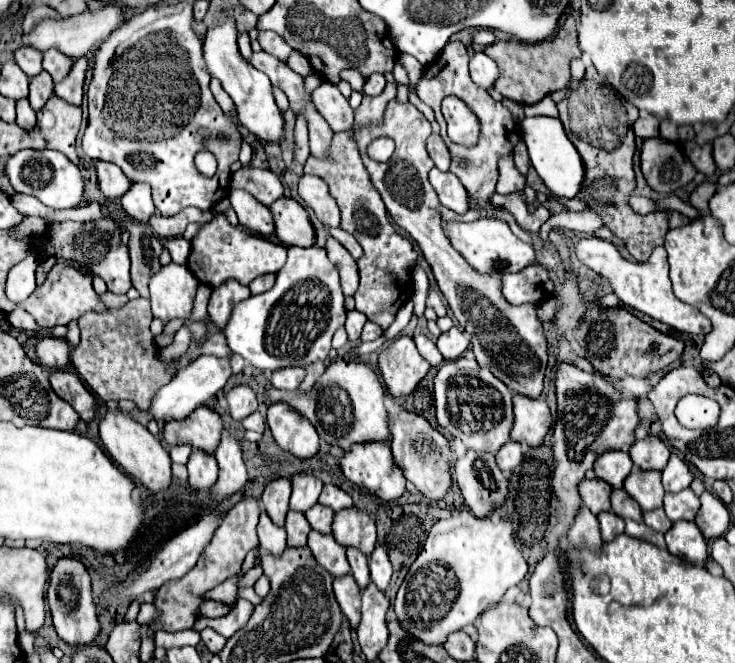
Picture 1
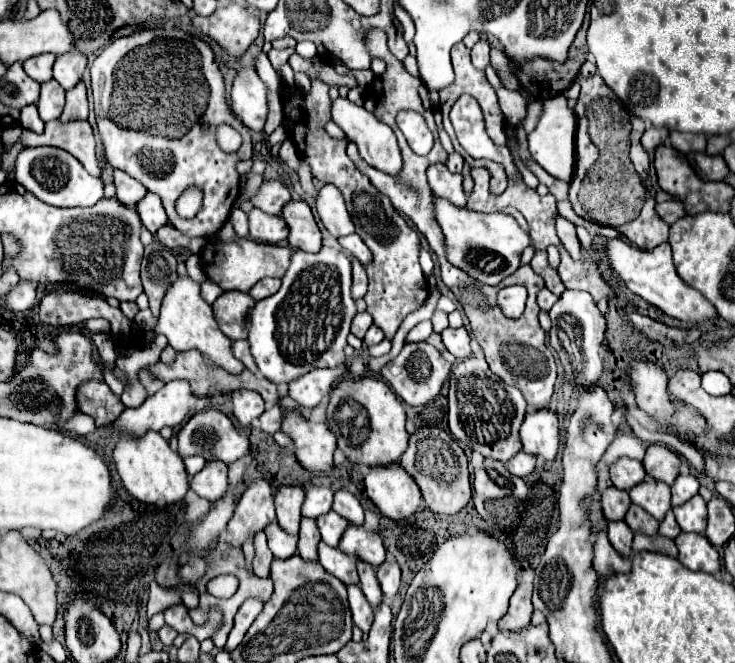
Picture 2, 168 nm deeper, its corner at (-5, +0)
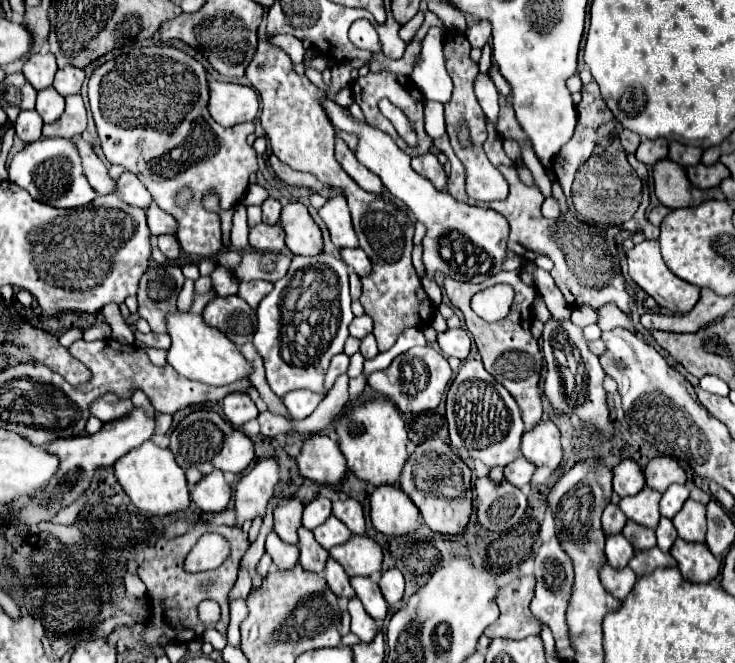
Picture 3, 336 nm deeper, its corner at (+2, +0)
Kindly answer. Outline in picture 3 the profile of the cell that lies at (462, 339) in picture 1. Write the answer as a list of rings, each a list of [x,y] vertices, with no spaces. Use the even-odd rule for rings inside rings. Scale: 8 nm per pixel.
[[[463,328],[447,330],[447,332],[439,334],[437,344],[441,346],[445,356],[455,356],[459,360],[465,360],[471,350],[471,338],[469,338],[467,330],[463,330]]]

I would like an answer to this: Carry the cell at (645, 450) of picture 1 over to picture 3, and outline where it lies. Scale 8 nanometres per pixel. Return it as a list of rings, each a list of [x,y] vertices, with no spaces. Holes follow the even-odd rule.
[[[657,456],[653,458],[645,468],[643,468],[647,486],[657,490],[657,492],[665,492],[671,484],[685,484],[687,474],[685,470],[677,464],[677,460],[671,460],[669,456]]]

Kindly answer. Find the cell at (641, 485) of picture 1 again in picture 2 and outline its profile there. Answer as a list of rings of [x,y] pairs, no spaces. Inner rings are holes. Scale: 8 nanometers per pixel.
[[[646,478],[634,488],[628,490],[634,504],[642,506],[646,512],[650,512],[656,520],[662,520],[662,516],[672,508],[670,502],[670,486],[666,482]]]

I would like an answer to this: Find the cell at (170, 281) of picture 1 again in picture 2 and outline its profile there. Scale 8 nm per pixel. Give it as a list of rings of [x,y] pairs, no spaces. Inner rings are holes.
[[[188,274],[178,276],[166,290],[158,326],[153,332],[157,335],[164,334],[168,338],[168,344],[178,352],[198,348],[206,358],[214,360],[218,366],[222,366],[230,374],[240,374],[244,370],[244,364],[240,360],[236,360],[230,352],[230,340],[218,330],[216,320],[212,316],[212,306],[200,298],[200,284],[196,280],[192,280]]]

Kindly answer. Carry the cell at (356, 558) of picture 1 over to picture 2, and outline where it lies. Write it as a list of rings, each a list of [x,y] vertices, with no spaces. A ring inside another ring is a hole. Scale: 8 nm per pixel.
[[[358,562],[358,574],[360,574],[360,590],[364,592],[364,596],[368,598],[370,606],[378,606],[378,602],[382,602],[382,590],[380,584],[376,580],[376,568],[372,564],[366,562]]]

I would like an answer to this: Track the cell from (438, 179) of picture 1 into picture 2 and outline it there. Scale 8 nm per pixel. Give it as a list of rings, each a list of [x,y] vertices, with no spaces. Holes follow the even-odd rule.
[[[432,164],[428,168],[428,184],[438,198],[446,198],[458,208],[466,208],[466,194],[462,190],[462,174],[452,174],[444,164]]]

